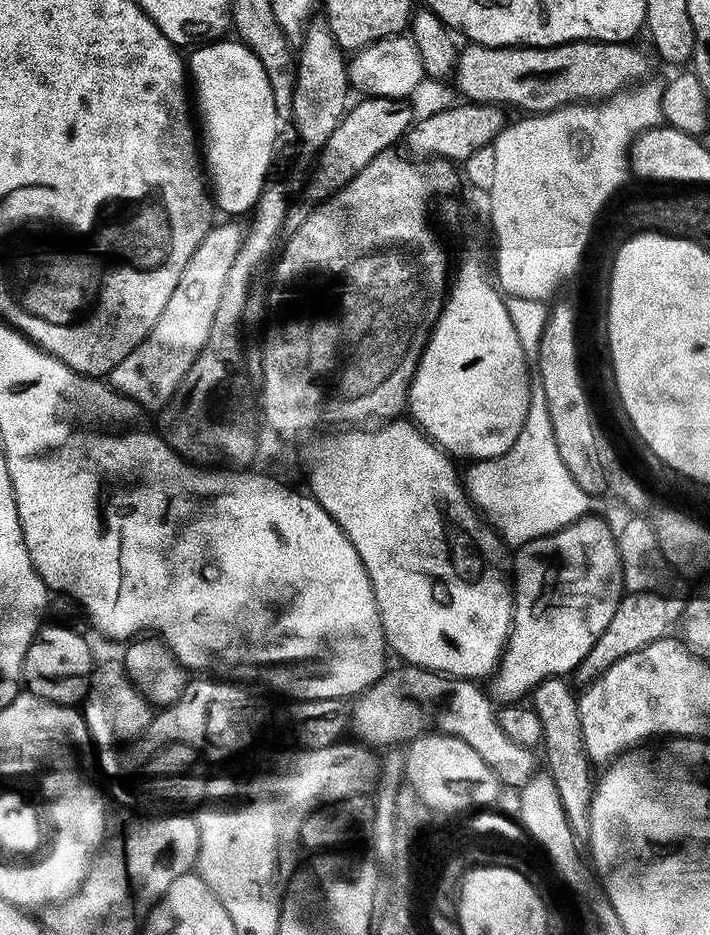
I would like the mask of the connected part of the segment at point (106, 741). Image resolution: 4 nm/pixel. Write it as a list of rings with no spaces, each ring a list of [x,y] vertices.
[[[119,659],[104,660],[101,664],[99,661],[93,667],[88,693],[85,694],[82,701],[82,717],[84,719],[84,726],[88,731],[88,739],[93,745],[97,744],[97,749],[103,750],[131,744],[133,740],[137,740],[148,729],[153,715],[154,709],[152,705],[148,703],[146,698],[142,698],[142,694],[132,685],[123,663]]]

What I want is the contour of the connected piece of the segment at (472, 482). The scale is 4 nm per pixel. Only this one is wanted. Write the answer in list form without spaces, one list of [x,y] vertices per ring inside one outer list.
[[[517,296],[507,297],[504,305],[506,314],[510,314],[510,322],[514,322],[514,334],[518,334],[518,342],[522,342],[522,354],[528,367],[530,383],[526,422],[522,422],[522,430],[518,438],[514,438],[514,446],[510,446],[508,452],[489,460],[469,463],[468,473],[463,473],[462,483],[468,499],[495,529],[501,541],[508,543],[509,540],[513,546],[519,546],[529,544],[539,536],[551,536],[567,524],[589,515],[590,493],[582,490],[578,482],[574,482],[570,470],[566,470],[566,462],[558,458],[558,446],[554,442],[554,422],[550,422],[550,410],[546,406],[546,390],[542,387],[538,354],[542,330],[546,330],[549,305],[538,298]]]

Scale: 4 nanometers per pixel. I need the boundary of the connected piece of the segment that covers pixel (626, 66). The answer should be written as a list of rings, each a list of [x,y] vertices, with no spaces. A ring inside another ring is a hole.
[[[575,40],[553,48],[491,48],[468,42],[459,49],[456,57],[454,81],[456,80],[456,88],[464,95],[461,97],[465,101],[499,104],[509,109],[521,108],[521,113],[524,114],[543,114],[552,112],[555,108],[564,108],[568,104],[607,100],[609,96],[615,96],[629,86],[639,85],[647,77],[644,75],[648,72],[648,56],[636,46],[632,42],[607,44],[601,40]]]

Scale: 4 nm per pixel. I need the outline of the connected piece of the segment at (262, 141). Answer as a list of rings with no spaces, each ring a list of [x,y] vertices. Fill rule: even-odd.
[[[220,38],[215,42],[204,42],[191,49],[192,57],[186,60],[190,80],[196,83],[194,100],[200,103],[202,128],[202,164],[206,169],[206,180],[217,209],[229,212],[236,218],[239,212],[251,213],[258,202],[258,194],[268,178],[268,167],[272,165],[272,147],[276,133],[276,115],[274,114],[274,94],[262,70],[262,62],[239,39]]]

